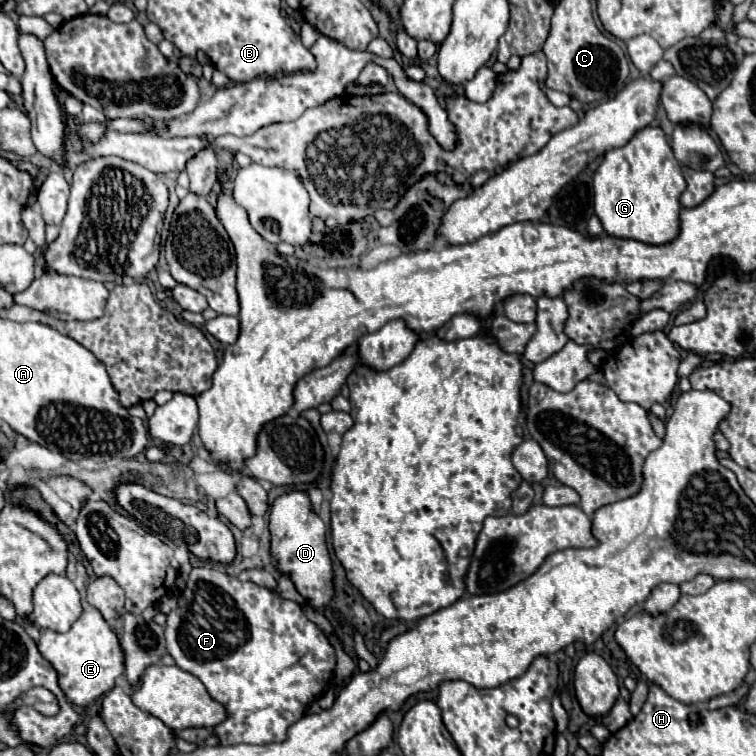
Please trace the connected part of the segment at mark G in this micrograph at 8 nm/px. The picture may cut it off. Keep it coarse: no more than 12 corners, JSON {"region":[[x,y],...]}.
{"region":[[659,126],[603,154],[594,211],[617,238],[679,232],[681,166]]}

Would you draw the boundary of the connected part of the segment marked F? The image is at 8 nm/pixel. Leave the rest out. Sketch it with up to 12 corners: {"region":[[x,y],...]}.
{"region":[[193,568],[167,652],[271,744],[319,700],[335,650],[297,602]]}

